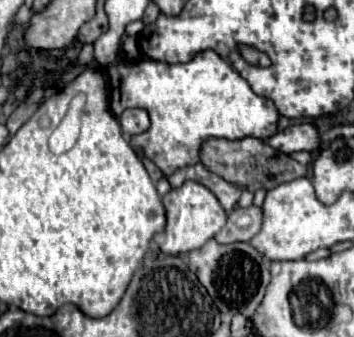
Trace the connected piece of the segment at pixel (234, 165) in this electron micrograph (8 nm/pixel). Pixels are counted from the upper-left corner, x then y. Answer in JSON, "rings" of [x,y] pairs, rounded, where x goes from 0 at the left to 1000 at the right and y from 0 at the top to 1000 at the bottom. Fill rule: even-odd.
{"rings":[[[585,409],[585,421],[568,427],[562,469],[568,469],[568,487],[585,504],[596,504],[602,516],[624,522],[630,534],[641,534],[653,546],[698,558],[709,570],[726,570],[732,558],[771,558],[771,552],[782,552],[794,540],[833,534],[833,528],[850,528],[850,522],[867,516],[862,493],[850,493],[833,475],[816,475],[816,469],[794,463],[794,451],[771,445],[743,415],[726,415],[726,409],[686,409],[686,415],[669,415],[669,421],[619,415],[619,409]],[[771,481],[794,481],[811,504],[782,510],[782,516],[777,510],[754,510],[754,487],[771,487]]]}

